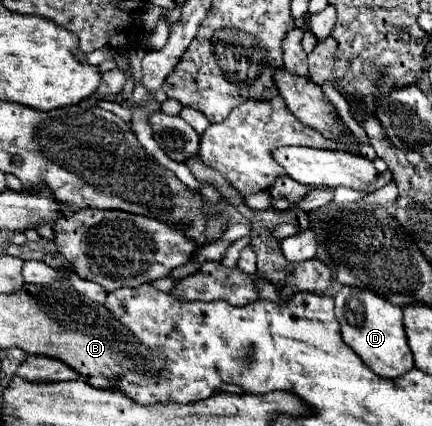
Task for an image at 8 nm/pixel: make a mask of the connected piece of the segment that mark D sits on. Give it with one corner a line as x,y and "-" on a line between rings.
342,287
334,299
336,299
336,319
340,321
344,343
352,347
354,353
376,375
384,379
396,379
414,367
414,359
404,333
400,307
394,307
382,297
376,297
376,293
362,289
348,291
348,287

